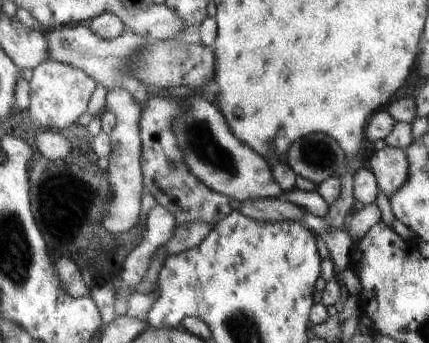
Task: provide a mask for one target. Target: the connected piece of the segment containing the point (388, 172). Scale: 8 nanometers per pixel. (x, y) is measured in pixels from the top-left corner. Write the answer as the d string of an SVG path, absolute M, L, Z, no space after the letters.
M381 144L368 162L378 188L386 194L388 199L408 178L408 161L403 149Z

